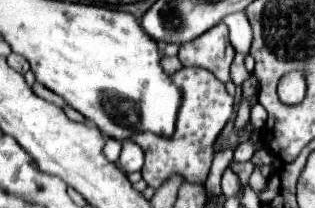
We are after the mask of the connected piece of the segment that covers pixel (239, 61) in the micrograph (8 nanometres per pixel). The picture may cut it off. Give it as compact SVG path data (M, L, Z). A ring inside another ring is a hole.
M236 53L234 57L234 63L232 63L232 81L234 85L242 85L244 79L250 77L250 73L244 69L244 59L246 59L246 53Z

